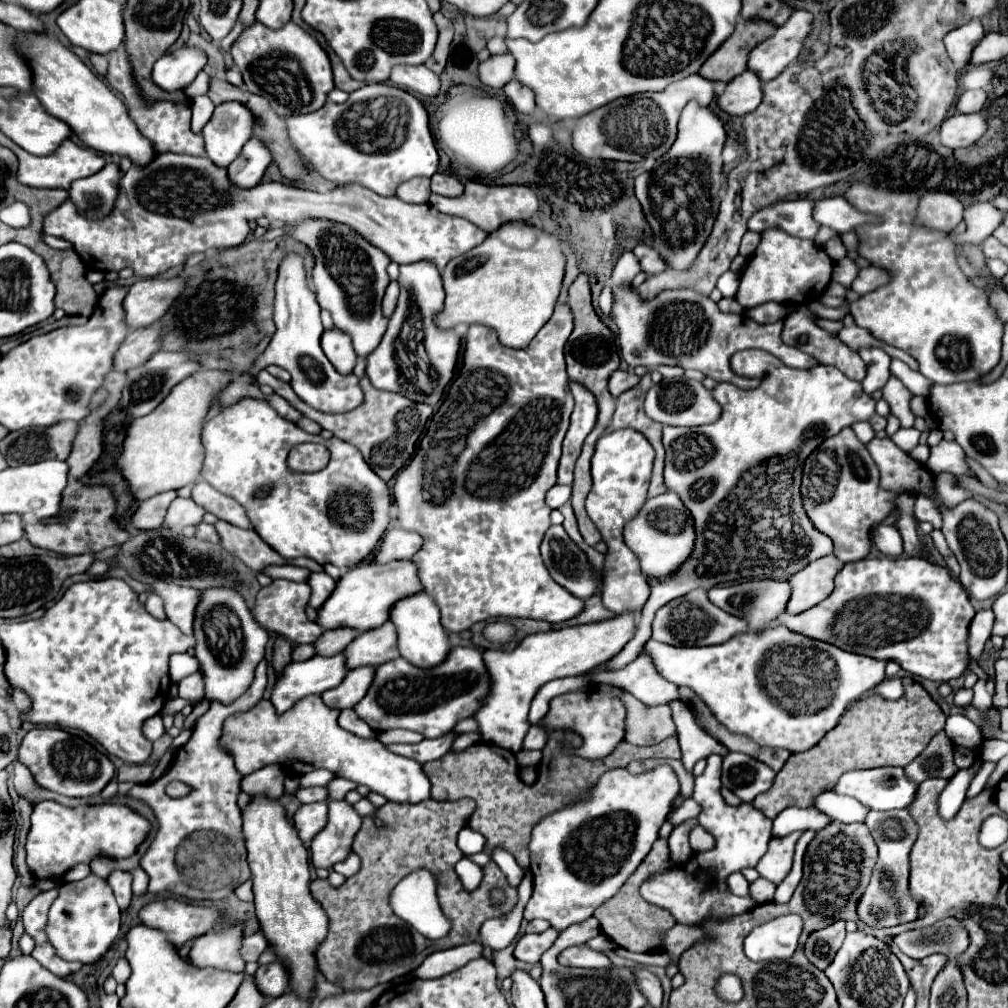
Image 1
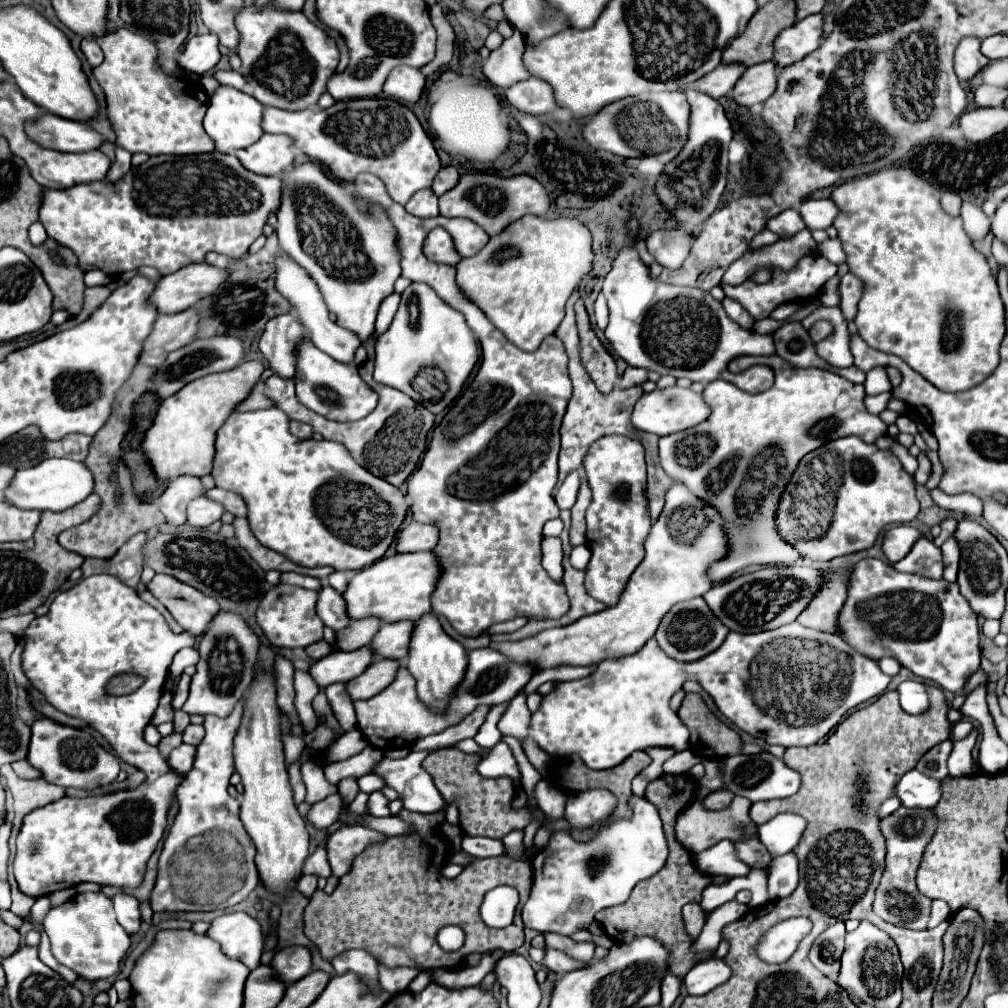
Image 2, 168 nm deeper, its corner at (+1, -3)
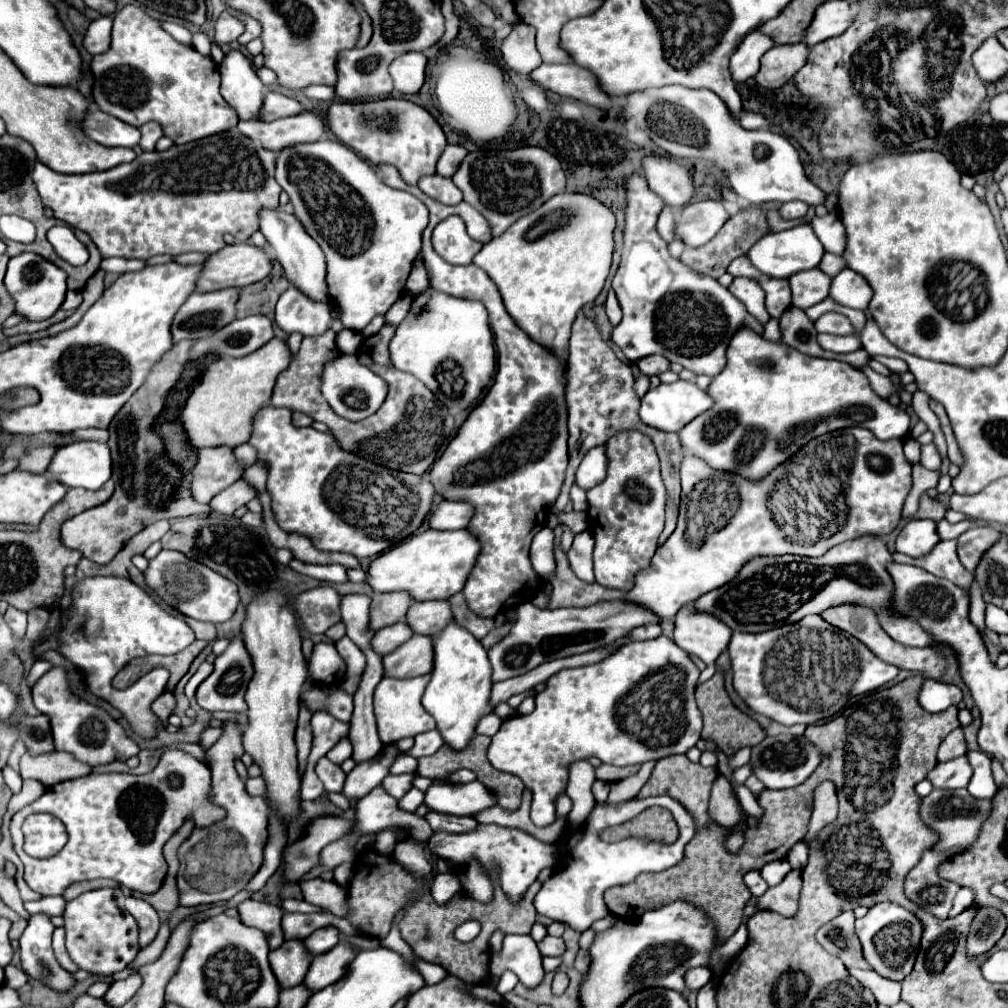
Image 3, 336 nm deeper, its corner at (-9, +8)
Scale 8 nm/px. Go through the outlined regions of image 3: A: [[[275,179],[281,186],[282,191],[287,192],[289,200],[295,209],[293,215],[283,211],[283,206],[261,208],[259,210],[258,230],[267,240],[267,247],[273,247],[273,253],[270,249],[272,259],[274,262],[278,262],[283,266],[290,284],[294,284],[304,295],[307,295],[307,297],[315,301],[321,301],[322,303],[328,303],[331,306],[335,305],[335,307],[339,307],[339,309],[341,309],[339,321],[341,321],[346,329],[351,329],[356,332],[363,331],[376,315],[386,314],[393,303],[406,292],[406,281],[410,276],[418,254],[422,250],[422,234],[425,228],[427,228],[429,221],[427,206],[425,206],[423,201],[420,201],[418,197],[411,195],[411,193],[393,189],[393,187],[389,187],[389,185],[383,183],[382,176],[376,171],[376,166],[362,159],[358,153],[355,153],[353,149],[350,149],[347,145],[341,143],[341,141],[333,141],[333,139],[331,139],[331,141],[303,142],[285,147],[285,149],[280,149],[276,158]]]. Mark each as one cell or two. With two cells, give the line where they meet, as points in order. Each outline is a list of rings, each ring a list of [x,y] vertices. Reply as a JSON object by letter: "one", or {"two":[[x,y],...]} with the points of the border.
{"A":{"two":[[294,213],[302,222],[306,232],[322,251],[325,263],[326,292],[330,303]]}}

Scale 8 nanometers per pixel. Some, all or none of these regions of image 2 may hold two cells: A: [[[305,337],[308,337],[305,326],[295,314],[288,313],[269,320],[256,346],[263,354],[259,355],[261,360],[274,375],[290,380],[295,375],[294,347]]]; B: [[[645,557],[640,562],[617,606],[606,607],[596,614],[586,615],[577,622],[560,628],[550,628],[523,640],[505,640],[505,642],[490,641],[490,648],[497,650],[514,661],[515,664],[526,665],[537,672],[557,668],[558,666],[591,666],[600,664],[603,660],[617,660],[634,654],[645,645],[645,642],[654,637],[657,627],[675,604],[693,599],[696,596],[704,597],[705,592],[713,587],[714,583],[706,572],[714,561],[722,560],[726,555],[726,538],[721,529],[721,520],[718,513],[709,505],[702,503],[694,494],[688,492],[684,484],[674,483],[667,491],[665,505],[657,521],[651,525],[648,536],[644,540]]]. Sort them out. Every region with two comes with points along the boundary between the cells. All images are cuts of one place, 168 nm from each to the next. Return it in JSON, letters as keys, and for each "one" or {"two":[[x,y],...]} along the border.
{"A":"one","B":"one"}

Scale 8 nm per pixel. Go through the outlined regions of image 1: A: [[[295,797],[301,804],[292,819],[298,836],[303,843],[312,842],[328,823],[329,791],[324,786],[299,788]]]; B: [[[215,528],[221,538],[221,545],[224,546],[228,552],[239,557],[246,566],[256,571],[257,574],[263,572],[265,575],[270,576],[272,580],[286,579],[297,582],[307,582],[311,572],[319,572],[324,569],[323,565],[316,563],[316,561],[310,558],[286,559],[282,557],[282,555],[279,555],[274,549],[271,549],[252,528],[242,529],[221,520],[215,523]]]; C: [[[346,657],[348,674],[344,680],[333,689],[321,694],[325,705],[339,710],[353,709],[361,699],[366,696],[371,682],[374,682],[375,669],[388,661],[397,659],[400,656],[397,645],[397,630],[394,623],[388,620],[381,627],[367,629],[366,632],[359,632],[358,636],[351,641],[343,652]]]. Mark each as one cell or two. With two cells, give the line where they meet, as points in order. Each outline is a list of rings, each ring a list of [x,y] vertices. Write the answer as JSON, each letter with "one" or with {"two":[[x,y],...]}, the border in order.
{"A":{"two":[[328,800],[314,801],[301,804]]},"B":{"two":[[263,571],[267,566],[276,563],[291,563],[311,571]]},"C":{"two":[[376,667],[374,665],[362,665],[348,670]]}}

